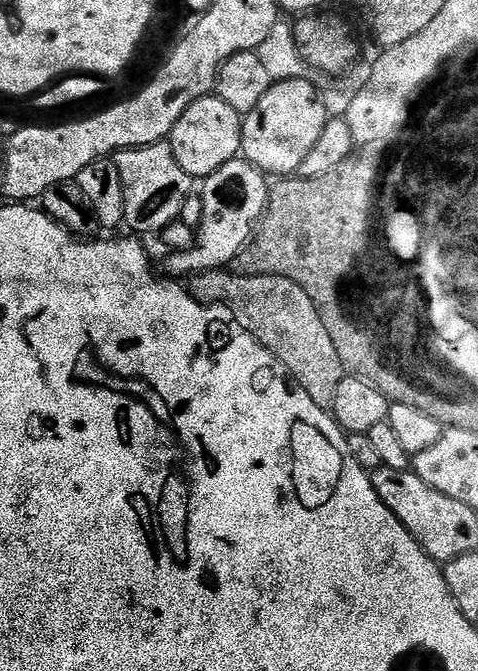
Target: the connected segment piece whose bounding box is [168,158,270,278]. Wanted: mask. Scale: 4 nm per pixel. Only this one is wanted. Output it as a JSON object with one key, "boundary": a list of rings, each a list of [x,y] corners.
{"boundary":[[[237,158],[226,162],[222,170],[214,170],[204,181],[202,222],[196,233],[196,242],[184,252],[171,253],[168,268],[173,277],[184,278],[192,273],[214,271],[235,261],[256,231],[264,212],[268,209],[270,180],[249,160]]]}

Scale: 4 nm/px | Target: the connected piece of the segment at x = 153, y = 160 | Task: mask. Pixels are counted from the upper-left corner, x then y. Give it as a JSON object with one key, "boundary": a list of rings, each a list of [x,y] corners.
{"boundary":[[[169,141],[148,144],[142,148],[124,149],[115,153],[114,159],[123,184],[123,225],[134,231],[131,233],[138,236],[152,233],[155,235],[179,219],[186,198],[193,193],[194,182],[178,164]]]}

